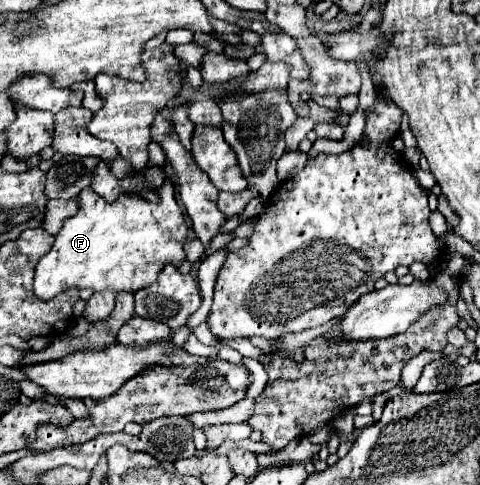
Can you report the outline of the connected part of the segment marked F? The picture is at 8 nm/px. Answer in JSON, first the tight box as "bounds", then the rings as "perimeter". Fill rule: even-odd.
{"bounds":[35,181,185,301],"perimeter":[[[171,181],[163,183],[159,195],[161,203],[149,203],[137,195],[121,195],[115,203],[107,203],[91,189],[85,189],[85,193],[79,195],[77,215],[63,221],[51,251],[43,255],[35,267],[35,297],[41,301],[51,301],[71,287],[133,293],[145,285],[151,285],[163,265],[171,263],[179,267],[185,259],[185,217],[175,201]]]}

